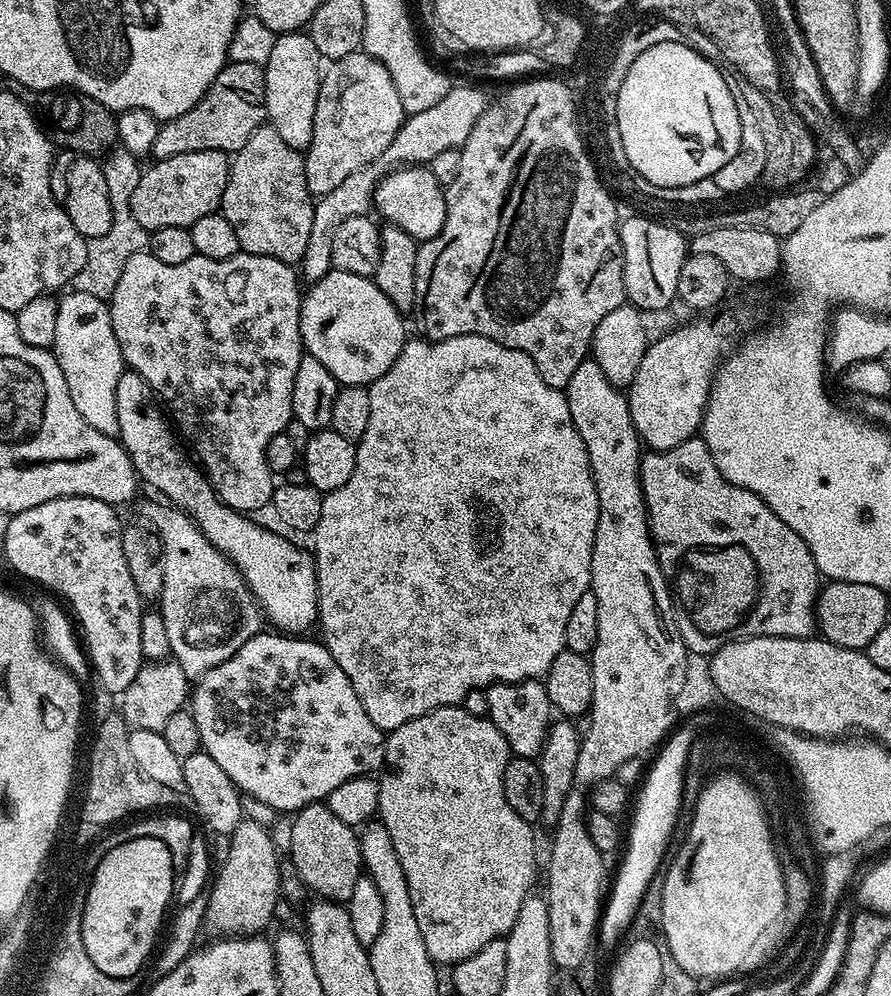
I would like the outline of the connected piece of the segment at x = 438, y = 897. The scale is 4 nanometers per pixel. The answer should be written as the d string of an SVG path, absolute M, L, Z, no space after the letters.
M464 706L436 708L432 712L408 720L394 731L387 733L384 742L384 769L379 777L378 820L390 834L390 842L398 854L398 862L402 862L402 874L406 874L410 890L410 906L414 906L414 918L418 918L418 930L422 930L422 942L426 942L426 950L433 962L440 966L443 964L454 966L478 954L482 946L507 937L518 918L518 910L522 910L522 902L533 891L532 883L536 880L536 836L532 833L533 825L514 812L503 794L503 771L506 770L510 759L508 743L506 738L502 738L502 730L498 730L498 726L494 726L491 720L483 715L480 716L467 712Z

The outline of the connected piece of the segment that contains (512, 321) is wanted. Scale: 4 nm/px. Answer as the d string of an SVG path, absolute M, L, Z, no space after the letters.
M525 79L523 82L513 83L513 88L509 90L505 96L500 96L496 101L489 103L485 107L484 112L474 122L474 130L470 130L470 138L466 138L466 142L459 149L462 163L458 166L458 178L454 178L454 182L446 185L444 193L444 201L446 202L446 222L442 226L442 230L429 240L423 241L417 247L416 261L414 262L414 290L416 291L416 306L414 309L414 317L420 323L420 328L427 339L445 340L446 338L454 338L455 336L465 336L466 334L474 334L482 338L490 338L494 342L498 342L502 346L510 346L514 350L522 350L522 354L526 354L534 362L534 366L538 366L538 374L542 374L542 382L546 382L546 386L554 386L555 388L567 389L570 378L574 375L574 370L578 370L578 366L582 366L582 362L589 359L590 349L592 347L592 335L594 330L598 330L598 322L602 322L602 318L606 318L606 314L610 314L610 310L618 310L626 303L624 295L624 255L622 254L622 242L620 241L620 226L618 223L618 215L616 216L617 201L612 200L611 194L602 192L600 186L596 182L592 168L589 168L588 161L584 159L584 152L581 151L580 141L576 139L575 128L572 128L572 106L569 103L568 92L564 91L558 84L539 83L533 84L531 80Z

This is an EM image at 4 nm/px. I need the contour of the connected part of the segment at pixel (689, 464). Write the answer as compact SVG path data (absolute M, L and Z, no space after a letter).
M693 438L674 446L670 450L648 450L640 458L640 484L644 488L644 504L648 507L648 529L652 535L652 545L656 548L656 557L660 563L660 569L664 571L664 577L668 579L668 591L672 594L672 604L676 607L676 621L678 630L684 639L684 645L689 653L696 652L703 658L711 657L722 646L726 646L732 640L745 640L747 636L785 636L786 638L808 638L817 631L816 627L816 598L822 587L822 577L816 560L810 554L806 542L798 538L758 494L746 490L742 486L734 486L714 466L714 458L702 438Z

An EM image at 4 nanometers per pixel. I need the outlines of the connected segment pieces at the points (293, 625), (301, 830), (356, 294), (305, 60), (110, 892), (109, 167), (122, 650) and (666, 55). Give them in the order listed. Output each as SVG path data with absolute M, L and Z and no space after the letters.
M126 370L118 378L118 386L114 394L114 406L118 414L118 439L124 445L128 456L136 468L137 477L144 480L156 492L161 492L163 499L173 508L187 514L195 524L200 527L200 532L216 549L231 560L232 565L244 576L248 583L248 591L256 596L256 603L260 605L261 613L266 617L273 629L284 634L304 634L307 628L317 623L318 609L316 607L316 562L311 551L303 552L298 545L287 535L279 536L260 524L255 524L255 519L249 518L245 513L236 512L226 506L216 497L216 491L204 475L203 471L190 459L189 453L182 447L169 417L162 411L157 397L154 395L147 382L139 374Z
M323 803L308 804L295 813L291 820L292 833L288 836L292 843L290 858L309 893L317 892L315 895L325 900L348 901L362 875L360 837L357 829L330 814L330 810Z
M330 271L303 293L300 302L300 333L304 351L318 358L341 386L370 386L402 354L406 339L405 317L378 290L371 276Z
M307 31L277 35L270 58L263 64L266 82L267 123L285 140L286 146L307 150L314 138L314 110L320 89L322 58Z
M138 837L133 841L126 841L120 846L114 848L112 856L104 859L104 864L98 865L96 872L96 881L90 882L90 898L88 900L88 916L84 916L84 940L88 940L86 945L86 954L90 954L90 962L94 962L106 974L114 974L114 978L124 976L124 972L141 970L149 963L148 948L156 944L156 935L160 932L160 927L164 924L164 911L168 908L168 903L174 900L174 869L171 864L170 851L168 851L165 842L160 842L158 838Z
M117 146L103 157L102 163L106 174L106 186L110 186L110 206L112 207L110 230L106 230L102 238L88 241L86 266L78 270L78 274L71 282L71 287L82 294L94 294L94 298L111 301L114 286L118 286L118 278L122 278L122 270L126 270L126 262L130 262L134 254L147 249L150 234L142 226L138 226L130 210L130 194L134 194L134 186L138 186L140 181L141 161L131 155L130 150Z
M59 496L50 502L42 502L42 506L30 506L30 510L22 510L11 517L2 557L18 575L44 588L53 588L68 599L67 607L74 616L76 611L75 619L86 645L91 671L94 676L96 672L106 691L123 694L126 686L134 682L134 674L138 674L146 662L142 654L142 618L145 609L140 608L142 597L134 586L134 578L130 578L126 554L122 554L122 523L116 517L116 512L113 505L85 496Z
M673 41L652 45L634 59L618 90L617 122L626 158L654 186L680 187L705 180L738 153L740 122L736 101L724 92L720 76L704 60L692 56L692 52L684 52L684 48L676 48Z

